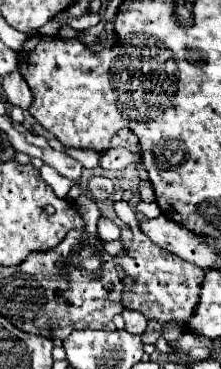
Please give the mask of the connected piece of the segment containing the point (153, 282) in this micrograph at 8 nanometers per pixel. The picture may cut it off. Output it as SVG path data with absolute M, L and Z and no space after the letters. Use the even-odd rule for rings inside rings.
M115 202L114 210L120 220L133 231L131 245L127 247L127 251L123 251L123 255L117 261L121 265L121 269L125 271L125 275L135 281L135 285L131 289L127 289L127 287L123 289L123 295L121 295L123 307L131 309L131 311L139 311L149 321L155 319L161 325L167 325L167 323L187 325L191 315L197 309L205 271L201 271L197 265L189 265L189 263L181 261L177 255L173 255L173 253L161 249L159 245L155 245L153 241L149 241L149 237L141 231L139 221L129 203ZM125 253L127 253L127 257L125 257Z

